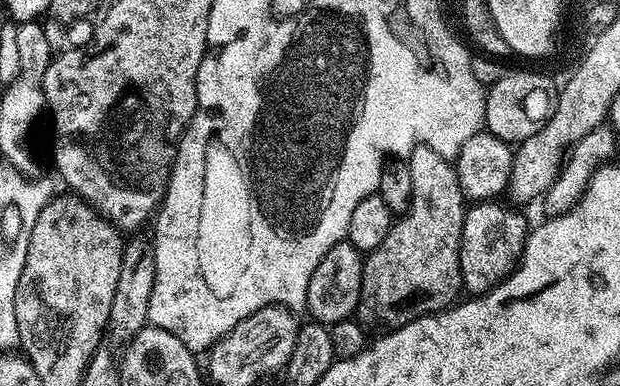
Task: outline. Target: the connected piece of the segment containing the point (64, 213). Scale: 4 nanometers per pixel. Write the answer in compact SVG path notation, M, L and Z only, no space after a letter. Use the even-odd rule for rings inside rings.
M65 194L59 199L58 196L51 198L36 219L36 225L32 226L28 255L20 279L34 279L34 283L22 283L22 291L26 291L26 295L34 295L38 303L50 303L54 311L62 311L62 315L58 315L54 323L58 323L58 327L66 327L66 335L74 335L74 339L78 339L78 347L82 347L78 355L82 355L82 359L88 362L108 325L108 313L112 313L112 297L116 293L116 281L120 277L124 243L123 240L118 240L119 232L93 208L73 194Z

